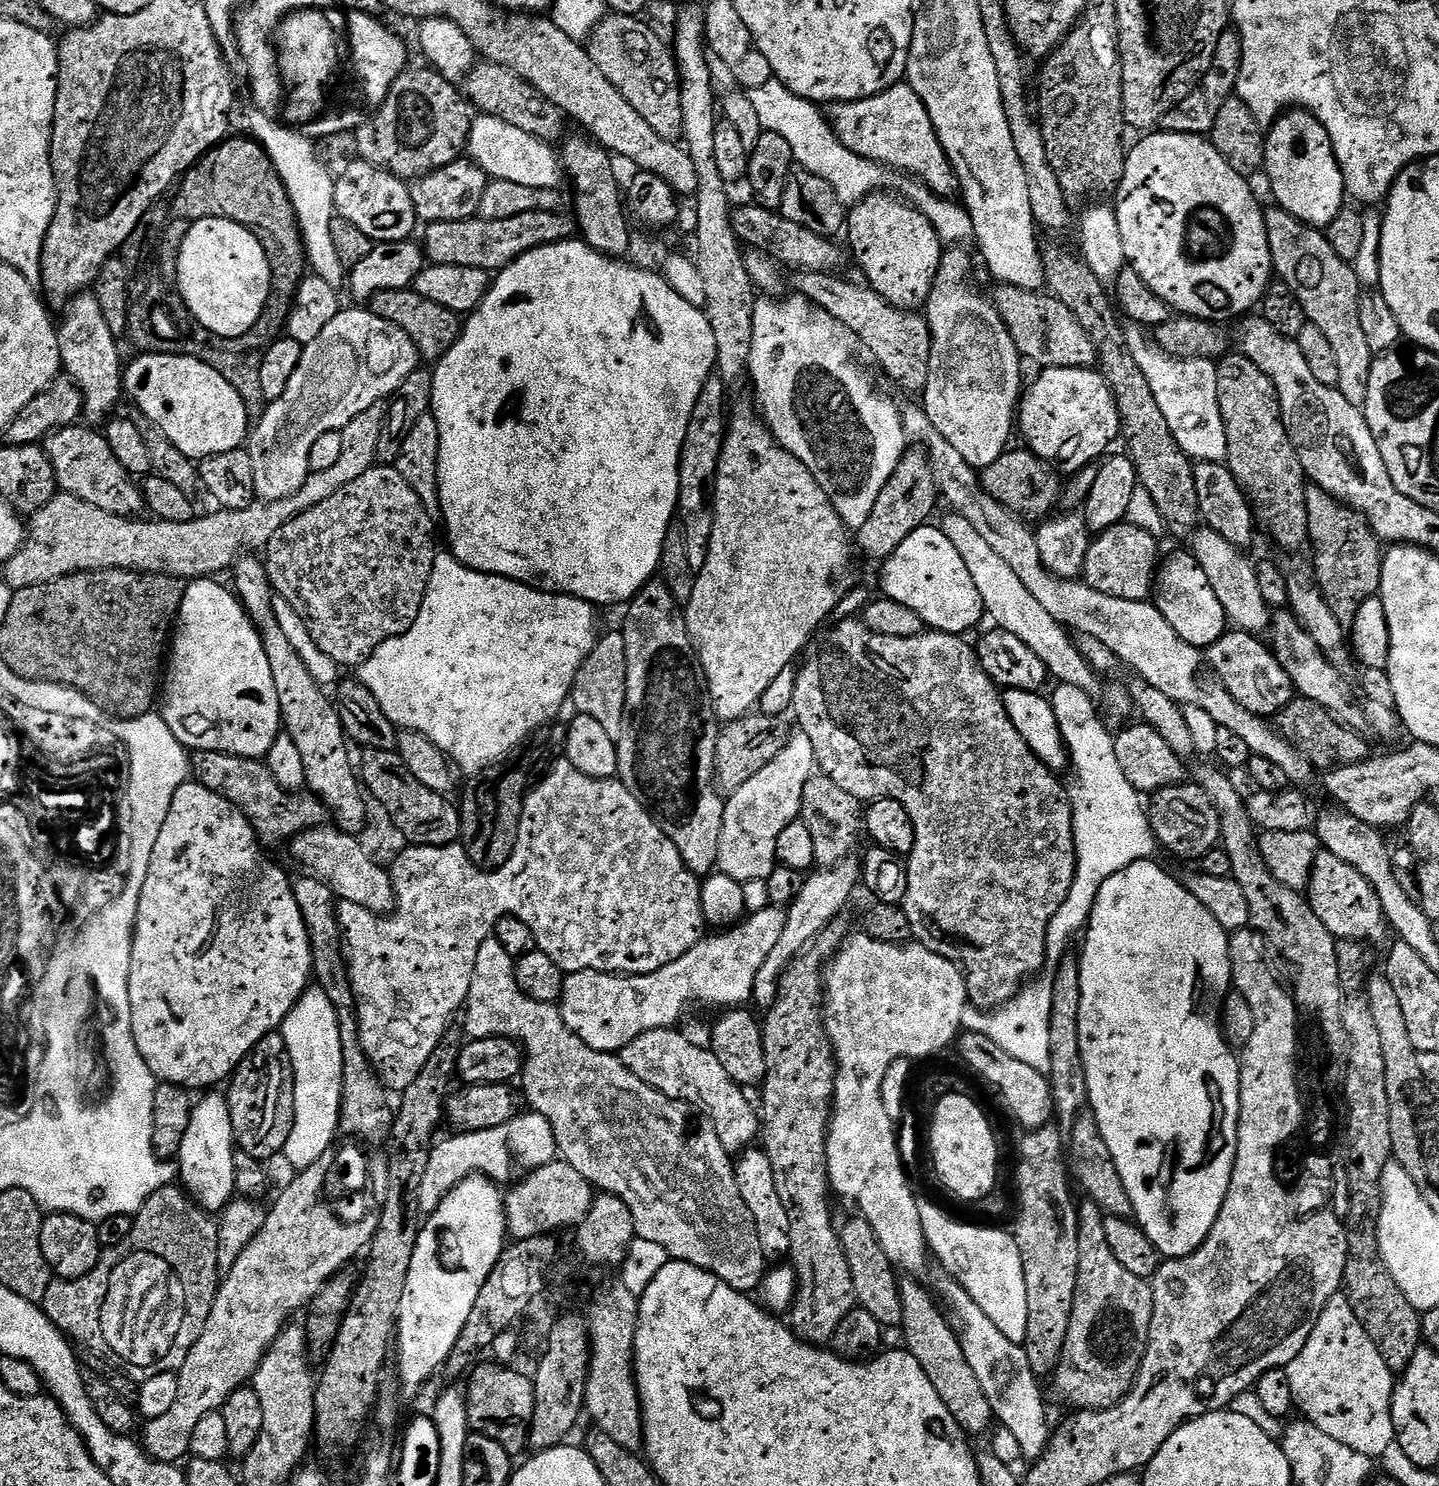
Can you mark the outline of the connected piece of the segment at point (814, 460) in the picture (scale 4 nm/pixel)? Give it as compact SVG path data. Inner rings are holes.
M791 294L785 300L776 300L780 298L760 298L757 299L756 309L754 310L754 342L750 350L750 362L748 363L748 376L752 384L756 387L755 403L758 405L758 411L768 429L772 431L772 437L780 443L790 454L794 454L794 458L798 458L798 462L802 462L806 466L806 470L810 470L810 474L814 474L814 478L818 482L818 486L822 486L822 490L826 490L826 494L832 499L832 505L838 510L838 514L844 519L849 529L857 530L863 525L868 517L868 512L874 506L874 502L878 499L878 494L882 493L882 488L886 482L890 481L890 476L894 474L895 468L899 464L899 460L903 458L906 451L906 441L904 439L904 427L902 426L902 418L900 417L900 408L892 400L887 400L874 385L868 381L868 376L852 361L852 344L854 345L854 337L850 329L842 326L842 322L838 322L830 314L826 314L819 306L807 300L805 296L799 294Z

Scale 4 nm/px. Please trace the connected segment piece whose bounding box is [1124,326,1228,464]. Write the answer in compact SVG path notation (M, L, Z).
M1128 326L1124 333L1126 346L1130 354L1134 354L1134 362L1138 362L1142 374L1146 374L1146 382L1150 382L1154 399L1158 401L1158 407L1162 409L1170 431L1188 459L1193 462L1205 460L1215 464L1225 463L1228 459L1228 443L1222 410L1218 406L1217 365L1212 360L1184 360L1181 356L1163 352L1143 327Z

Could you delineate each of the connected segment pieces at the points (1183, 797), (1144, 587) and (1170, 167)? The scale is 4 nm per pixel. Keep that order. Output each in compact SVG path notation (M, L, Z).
M1195 782L1159 788L1151 793L1146 811L1157 845L1163 851L1165 848L1166 851L1173 852L1180 860L1199 862L1209 850L1221 843L1218 810L1211 804L1206 790Z
M1127 522L1116 524L1093 539L1087 550L1083 579L1099 593L1128 601L1145 601L1154 588L1155 573L1160 561L1158 544L1157 537L1146 530Z
M1163 130L1153 131L1145 140L1140 140L1136 145L1131 145L1124 161L1124 173L1120 179L1120 187L1114 193L1114 207L1118 218L1118 230L1122 234L1122 250L1125 261L1130 262L1130 267L1138 270L1138 274L1146 286L1154 294L1168 304L1173 313L1182 316L1193 316L1199 320L1211 320L1213 322L1224 322L1220 320L1232 320L1235 316L1244 318L1253 311L1252 308L1263 301L1264 295L1268 292L1269 284L1274 280L1274 269L1272 266L1272 255L1270 254L1270 242L1266 234L1266 222L1264 221L1265 209L1260 208L1256 196L1252 193L1249 181L1218 150L1212 145L1211 139L1202 136L1187 136L1177 132L1166 132Z

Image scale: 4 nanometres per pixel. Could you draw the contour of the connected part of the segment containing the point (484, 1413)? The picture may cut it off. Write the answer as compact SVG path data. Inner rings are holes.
M500 1362L491 1363L481 1363L471 1369L472 1378L466 1387L468 1427L472 1432L481 1432L486 1438L494 1438L494 1442L501 1444L512 1457L520 1458L528 1448L528 1427L534 1418L533 1377L523 1376L508 1368L512 1366Z

